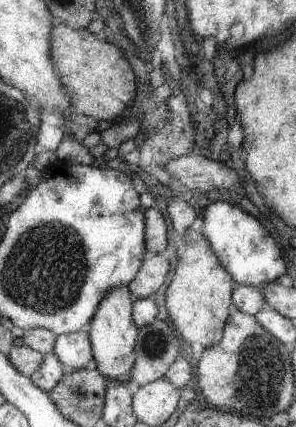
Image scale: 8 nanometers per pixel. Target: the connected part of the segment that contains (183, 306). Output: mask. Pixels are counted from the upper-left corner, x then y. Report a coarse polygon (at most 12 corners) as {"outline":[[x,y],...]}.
{"outline":[[203,231],[179,244],[166,290],[179,338],[222,342],[238,283]]}

